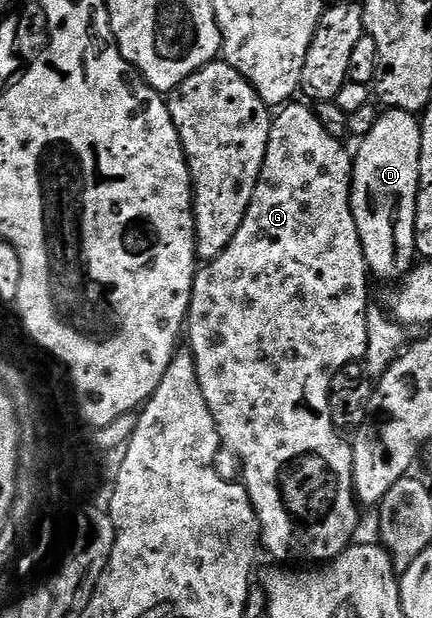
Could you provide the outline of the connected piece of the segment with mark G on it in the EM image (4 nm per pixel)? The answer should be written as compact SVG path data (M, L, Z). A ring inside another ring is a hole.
M290 101L272 116L269 124L269 140L267 153L263 157L263 169L259 173L259 181L255 185L255 193L251 193L251 205L247 205L247 217L243 217L243 225L239 225L239 233L231 237L231 245L219 253L219 257L208 260L198 270L193 279L193 292L187 320L187 347L195 357L195 369L199 377L199 389L203 389L203 397L211 409L217 422L217 432L221 434L222 444L237 454L241 462L240 482L244 483L251 497L251 505L255 509L260 522L262 548L279 563L287 561L307 561L306 563L329 562L348 548L356 538L361 513L357 501L357 493L353 482L353 448L350 440L332 423L329 390L332 378L344 366L364 360L368 349L368 317L369 279L371 272L365 264L363 245L359 237L359 229L353 216L353 160L354 156L345 152L345 143L331 137L327 129L323 129L323 121L319 121L316 110L304 102Z

